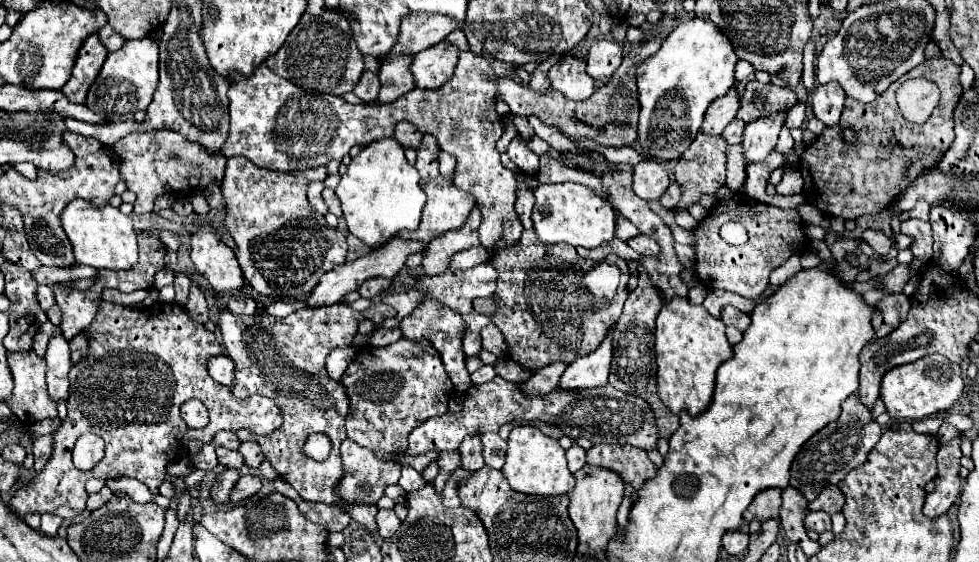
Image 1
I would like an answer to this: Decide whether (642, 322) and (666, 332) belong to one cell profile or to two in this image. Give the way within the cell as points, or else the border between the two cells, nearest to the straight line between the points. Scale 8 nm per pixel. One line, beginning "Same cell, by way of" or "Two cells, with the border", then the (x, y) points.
Two cells, with the border (664, 305), (657, 316), (656, 330), (654, 331), (656, 363), (658, 366), (656, 383), (661, 402), (672, 412)

